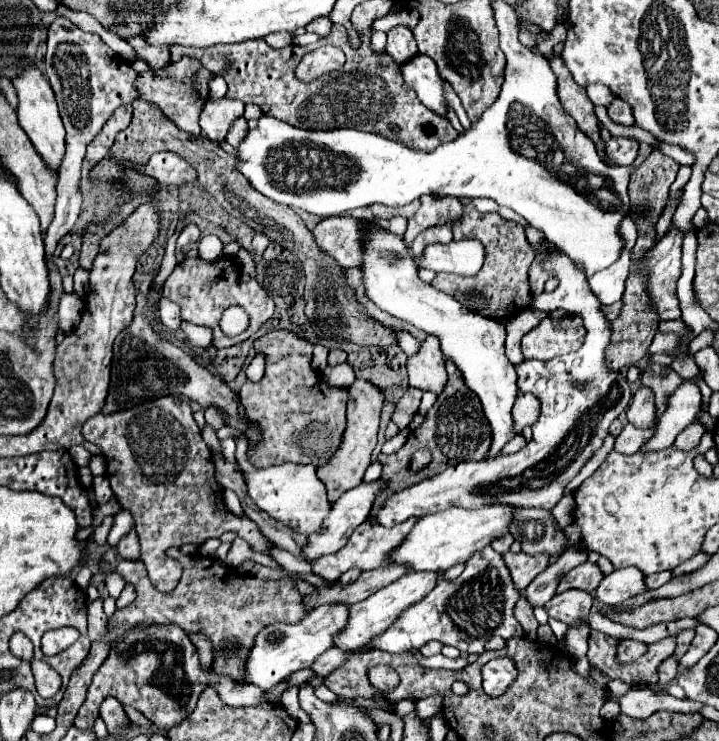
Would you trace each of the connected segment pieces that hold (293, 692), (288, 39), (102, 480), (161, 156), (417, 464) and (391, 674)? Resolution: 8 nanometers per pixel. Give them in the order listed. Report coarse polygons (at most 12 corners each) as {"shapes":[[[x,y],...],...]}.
{"shapes":[[[293,686],[282,693],[277,702],[298,723],[310,722],[310,717],[300,708]],[[280,31],[264,38],[269,46],[286,48],[292,33]],[[104,474],[94,478],[96,502],[112,498],[110,482]],[[174,152],[153,154],[144,166],[120,164],[162,186],[196,180],[196,170]],[[430,450],[414,452],[410,470],[426,468],[432,462]],[[387,665],[368,670],[379,693],[398,686],[398,674]]]}

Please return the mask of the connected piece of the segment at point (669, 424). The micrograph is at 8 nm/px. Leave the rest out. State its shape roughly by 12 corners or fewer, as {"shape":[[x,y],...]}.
{"shape":[[684,380],[658,418],[654,438],[642,446],[656,452],[672,446],[692,424],[702,396]]}

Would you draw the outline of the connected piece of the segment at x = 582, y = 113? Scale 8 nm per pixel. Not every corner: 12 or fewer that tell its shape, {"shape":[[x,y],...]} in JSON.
{"shape":[[560,56],[548,58],[562,108],[588,134],[602,156],[598,118],[586,90]]}

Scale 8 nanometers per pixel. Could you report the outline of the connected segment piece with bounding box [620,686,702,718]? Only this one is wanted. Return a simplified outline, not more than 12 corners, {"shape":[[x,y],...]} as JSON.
{"shape":[[632,688],[620,698],[622,714],[648,718],[656,710],[698,712],[702,704]]}

